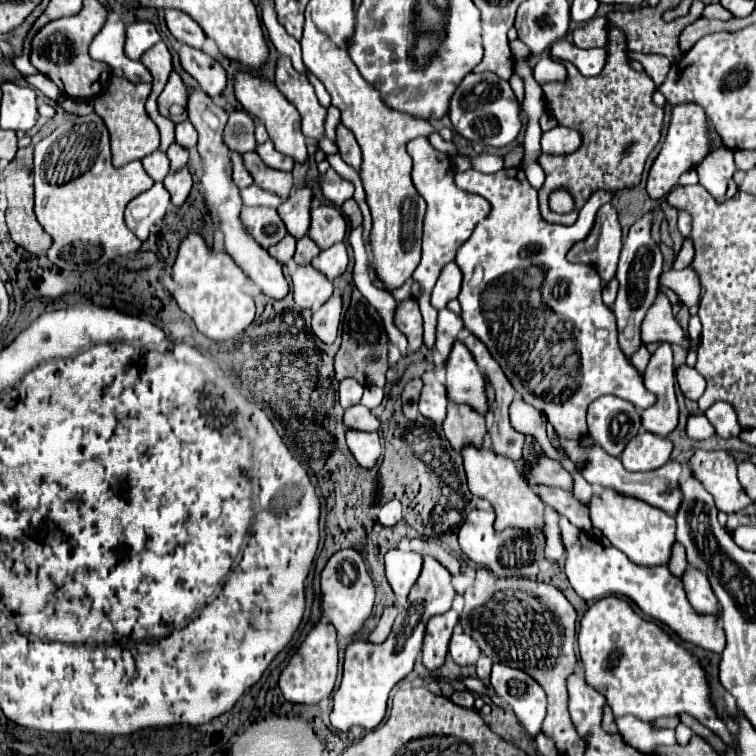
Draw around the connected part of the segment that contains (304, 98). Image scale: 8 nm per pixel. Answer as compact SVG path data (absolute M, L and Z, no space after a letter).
M281 57L277 61L277 73L275 73L275 85L279 91L291 101L297 111L301 113L301 123L303 123L303 135L321 139L325 135L325 117L327 109L321 107L321 103L315 97L313 85L309 79L301 73L297 73L287 61L287 57Z

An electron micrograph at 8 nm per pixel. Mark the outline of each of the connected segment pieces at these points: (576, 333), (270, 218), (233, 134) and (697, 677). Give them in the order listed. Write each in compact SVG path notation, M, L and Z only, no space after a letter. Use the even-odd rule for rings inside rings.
M519 167L501 169L493 175L473 169L455 173L455 185L463 191L479 193L491 203L489 217L481 221L475 233L459 247L455 259L463 273L463 285L457 297L463 309L461 319L465 329L477 335L491 357L499 361L503 373L523 401L543 411L553 429L571 439L583 439L587 435L587 407L601 395L617 395L631 401L637 409L651 407L655 395L643 387L643 377L617 345L615 315L601 301L603 285L597 271L591 265L569 263L565 259L569 247L577 239L587 237L597 209L609 203L611 193L601 189L595 191L573 225L557 225L547 223L541 217L537 191L529 185ZM477 265L483 269L483 279L477 285L471 285L473 269ZM529 267L545 267L541 301L547 309L545 313L539 313L537 305L533 307L533 317L529 321L515 321L513 299L509 297L511 291L507 285L493 281L517 275L519 271L525 273ZM531 343L539 343L539 349L531 349Z
M243 207L241 221L243 221L245 231L265 249L279 243L287 235L285 225L275 209Z
M233 111L229 115L229 121L223 131L223 143L229 147L229 151L245 153L245 151L255 151L257 143L253 137L253 117L245 111Z
M609 595L591 605L581 617L577 641L585 669L585 679L593 689L599 689L599 693L603 693L615 717L633 715L641 721L655 721L659 717L677 717L679 713L687 713L701 721L705 727L709 727L715 735L719 735L725 745L733 745L733 735L729 733L725 723L717 719L715 707L709 703L709 687L697 659L689 651L685 651L685 647L677 645L659 625L639 617L625 599Z

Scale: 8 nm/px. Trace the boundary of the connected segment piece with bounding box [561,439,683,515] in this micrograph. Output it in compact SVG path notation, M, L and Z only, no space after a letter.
M561 439L565 451L569 453L571 461L579 461L579 459L587 459L589 465L583 471L583 477L593 485L593 487L603 487L603 489L615 489L617 493L623 493L625 497L635 497L641 501L647 501L649 505L655 505L659 509L663 509L665 513L677 515L679 505L683 501L683 493L679 489L679 475L681 475L681 465L677 461L669 461L663 467L655 469L655 471L645 471L645 473L629 473L623 469L621 461L617 457L607 455L599 445L591 447L591 449L579 449L577 441L567 441Z

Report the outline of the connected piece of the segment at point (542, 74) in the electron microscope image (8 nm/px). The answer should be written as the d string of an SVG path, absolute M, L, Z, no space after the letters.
M543 55L535 65L535 81L542 87L549 82L567 81L567 69L561 63L551 61L549 55Z

